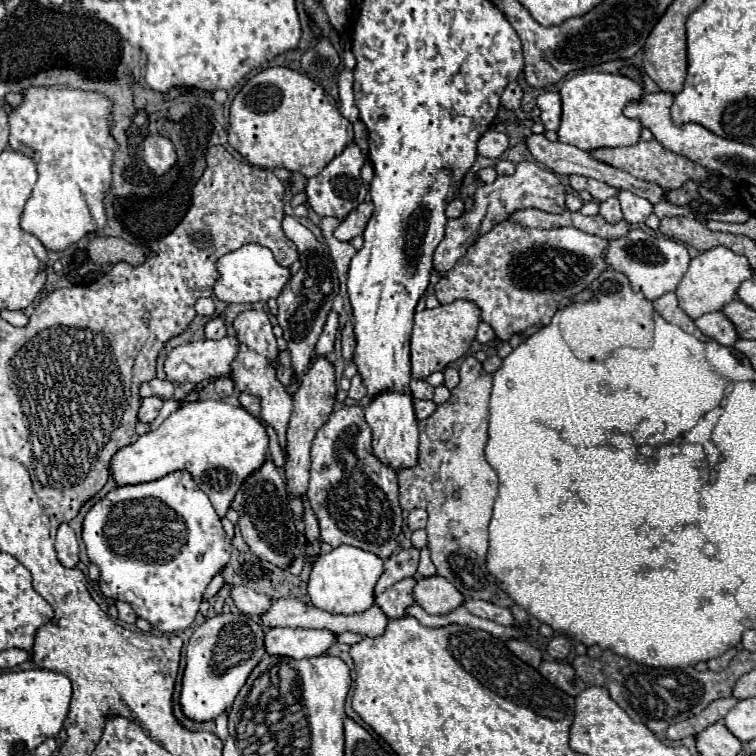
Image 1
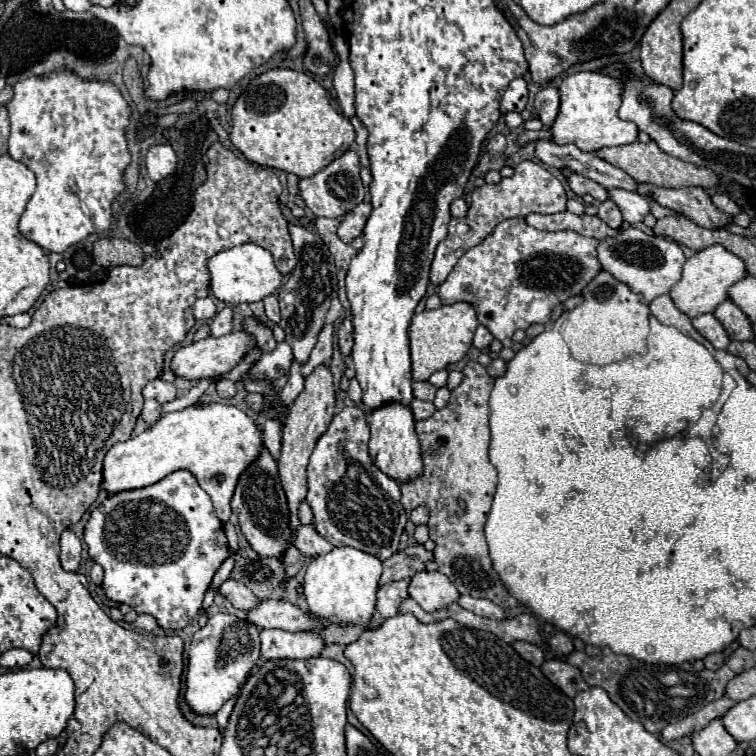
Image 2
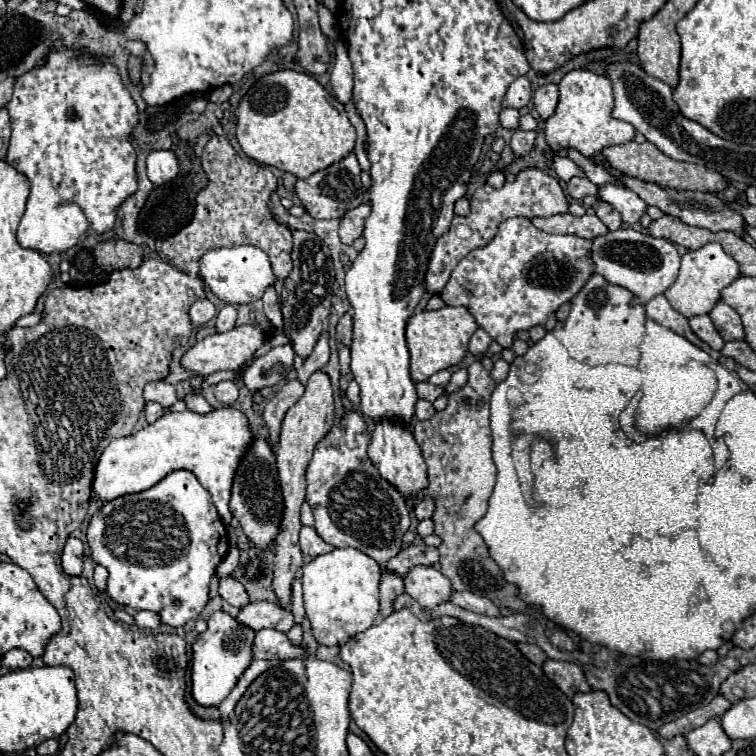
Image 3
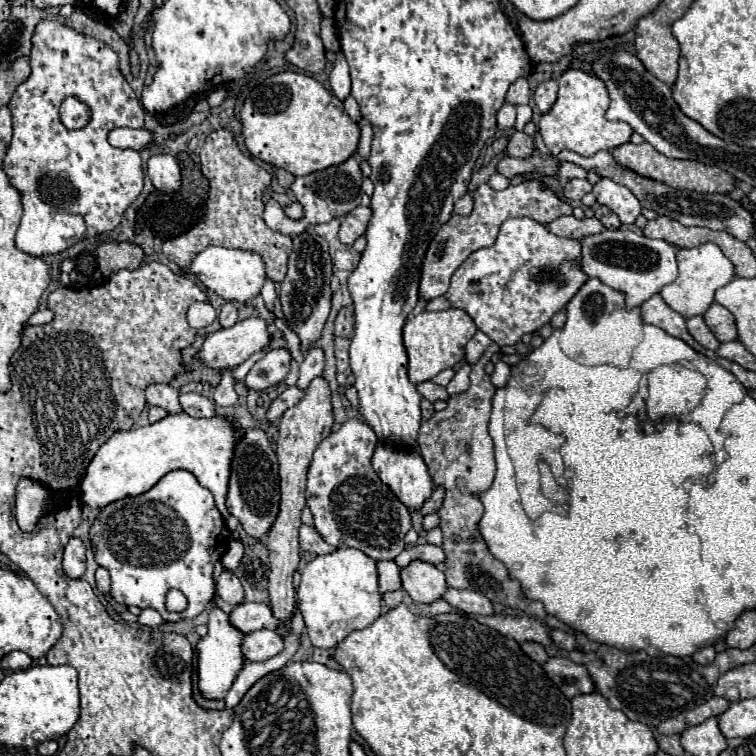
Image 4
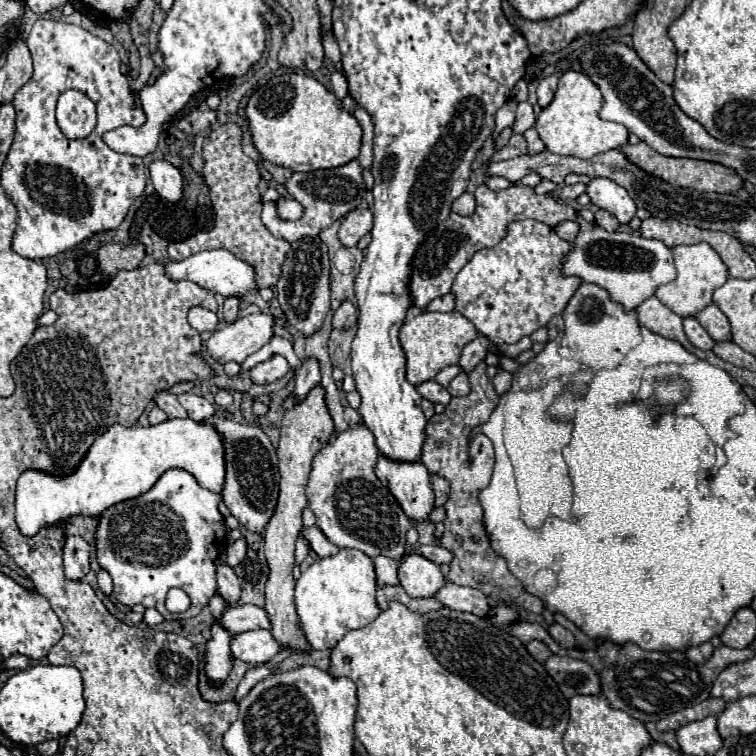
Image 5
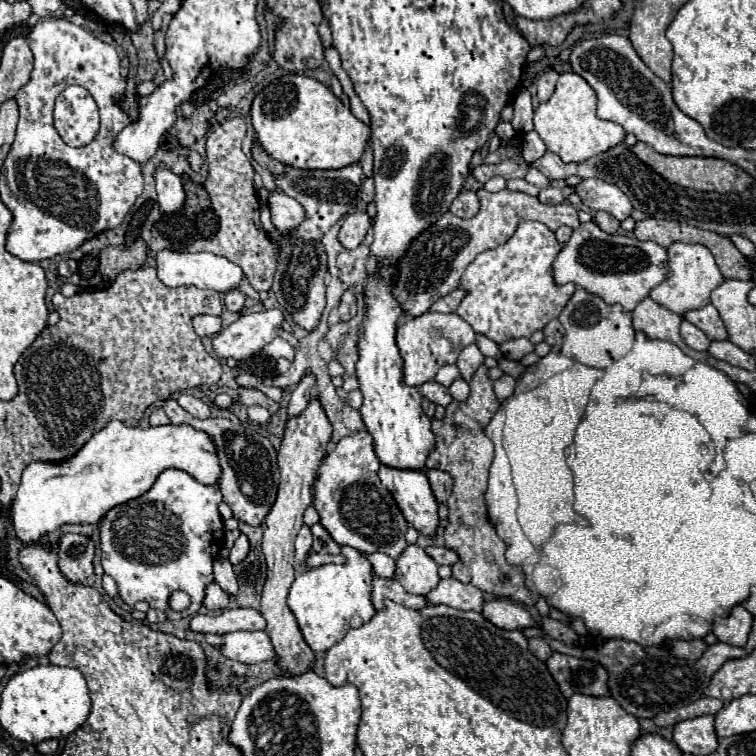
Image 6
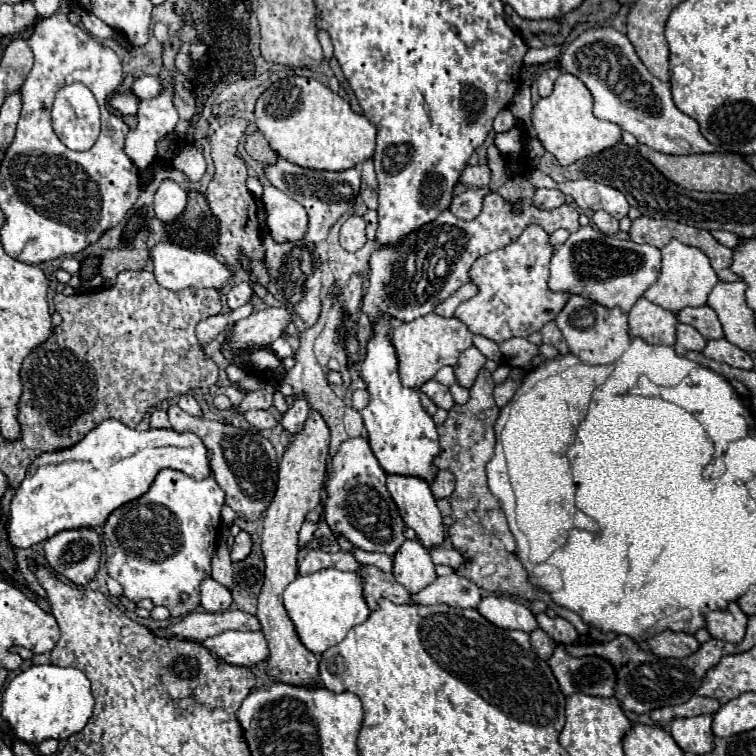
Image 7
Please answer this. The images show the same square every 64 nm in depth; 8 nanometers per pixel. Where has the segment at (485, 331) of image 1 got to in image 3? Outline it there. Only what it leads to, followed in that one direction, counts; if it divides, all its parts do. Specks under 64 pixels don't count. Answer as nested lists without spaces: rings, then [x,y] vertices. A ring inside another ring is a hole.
[[[478,328],[476,332],[474,332],[474,336],[470,338],[470,344],[468,344],[468,350],[470,350],[470,354],[474,354],[474,356],[480,356],[480,354],[484,354],[486,350],[488,350],[488,346],[490,346],[490,342],[492,342],[492,338],[482,330],[482,328]]]

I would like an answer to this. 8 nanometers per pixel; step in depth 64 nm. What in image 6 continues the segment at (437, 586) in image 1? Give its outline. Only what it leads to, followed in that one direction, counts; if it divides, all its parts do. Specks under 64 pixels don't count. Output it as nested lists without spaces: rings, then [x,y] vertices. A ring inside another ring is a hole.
[[[408,544],[396,558],[394,578],[406,588],[406,592],[420,596],[428,594],[440,582],[436,562],[418,544]]]

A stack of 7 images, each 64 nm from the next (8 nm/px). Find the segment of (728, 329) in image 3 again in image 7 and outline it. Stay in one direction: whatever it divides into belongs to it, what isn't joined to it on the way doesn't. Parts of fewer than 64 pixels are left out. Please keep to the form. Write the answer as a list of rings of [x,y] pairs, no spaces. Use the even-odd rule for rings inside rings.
[[[688,306],[688,308],[682,308],[680,312],[676,312],[676,318],[678,318],[678,322],[696,328],[706,340],[724,336],[722,326],[718,322],[718,316],[716,316],[716,312],[710,306],[698,306],[698,308],[690,308]]]

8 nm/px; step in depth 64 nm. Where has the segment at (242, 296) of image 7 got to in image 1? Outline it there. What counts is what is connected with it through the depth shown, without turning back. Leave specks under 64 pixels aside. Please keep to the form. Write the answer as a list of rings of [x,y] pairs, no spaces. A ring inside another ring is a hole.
[[[218,314],[206,324],[206,338],[220,340],[224,336],[226,336],[226,320],[224,320],[224,314]]]

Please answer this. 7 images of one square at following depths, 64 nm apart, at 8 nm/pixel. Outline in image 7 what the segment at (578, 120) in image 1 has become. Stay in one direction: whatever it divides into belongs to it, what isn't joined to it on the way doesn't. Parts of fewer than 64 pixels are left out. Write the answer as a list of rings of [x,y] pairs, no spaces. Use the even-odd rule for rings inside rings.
[[[562,72],[554,82],[554,92],[548,98],[540,98],[532,110],[532,124],[542,142],[542,146],[564,166],[602,152],[620,140],[622,130],[612,124],[594,118],[592,114],[592,94],[588,88],[572,74]]]

